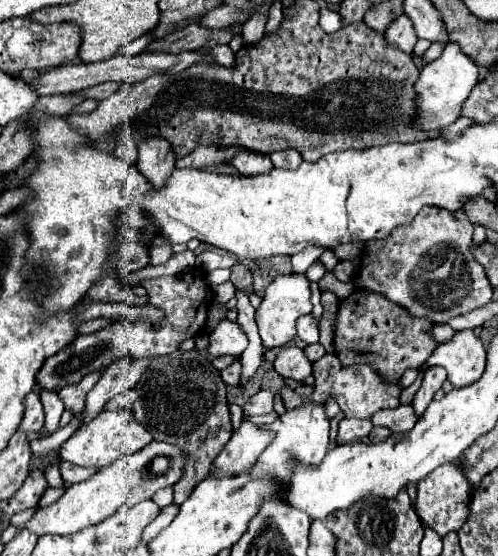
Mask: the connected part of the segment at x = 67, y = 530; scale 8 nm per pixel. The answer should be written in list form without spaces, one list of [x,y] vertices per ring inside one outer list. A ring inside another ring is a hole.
[[[152,441],[144,449],[140,449],[138,453],[122,457],[116,463],[96,471],[90,479],[70,485],[56,503],[52,503],[48,507],[40,507],[36,511],[34,517],[26,523],[26,529],[36,533],[38,537],[42,537],[46,533],[52,533],[52,535],[76,533],[84,527],[90,527],[90,525],[96,525],[98,521],[104,521],[106,517],[116,513],[118,507],[122,507],[124,503],[136,505],[140,501],[150,499],[158,489],[162,489],[166,485],[174,485],[176,481],[180,481],[182,475],[184,475],[184,451],[176,449],[176,445],[172,445],[172,443]],[[156,457],[168,457],[168,469],[164,473],[152,471],[152,461]]]

